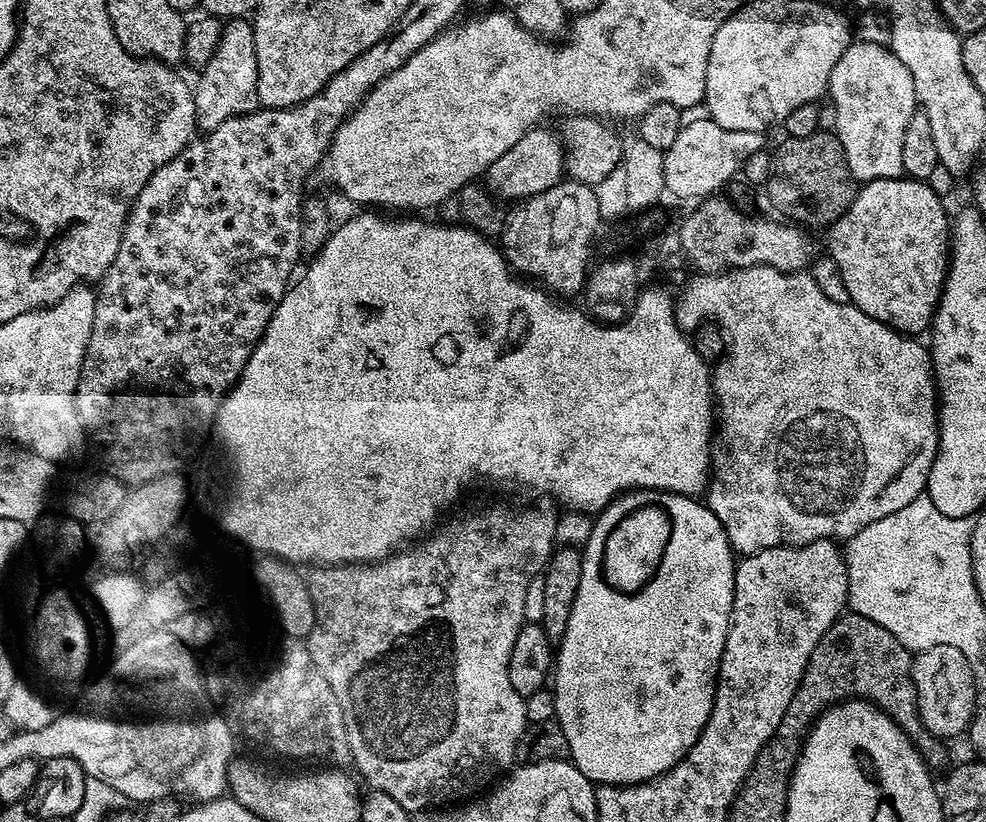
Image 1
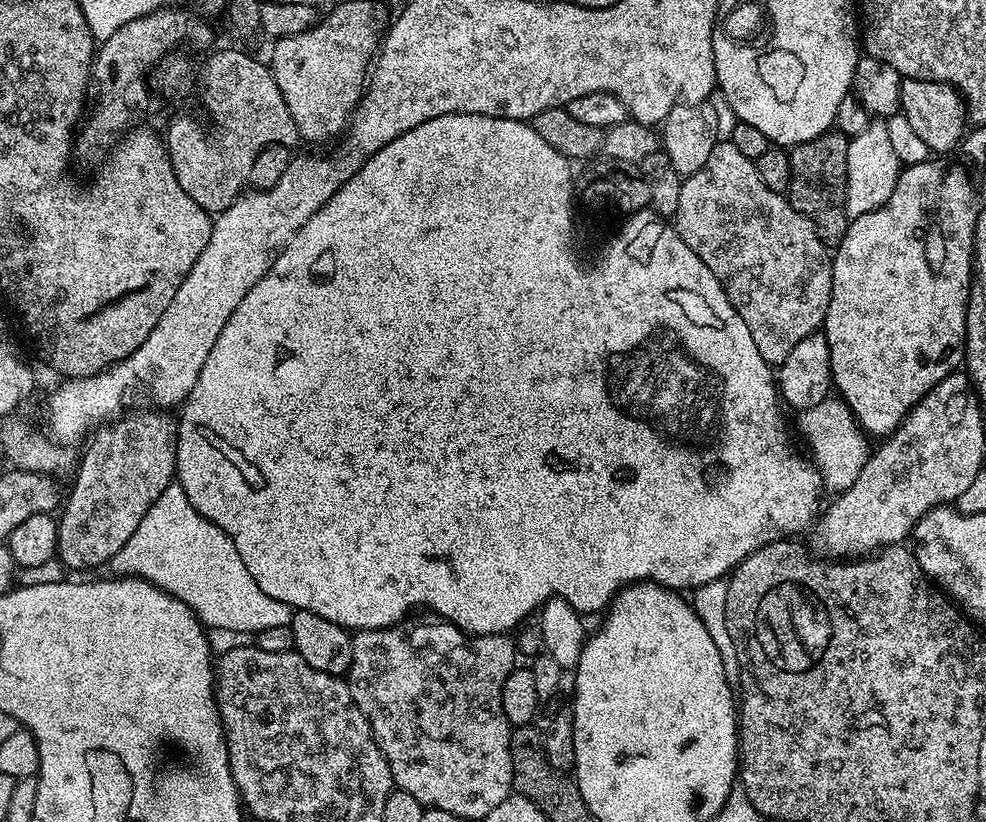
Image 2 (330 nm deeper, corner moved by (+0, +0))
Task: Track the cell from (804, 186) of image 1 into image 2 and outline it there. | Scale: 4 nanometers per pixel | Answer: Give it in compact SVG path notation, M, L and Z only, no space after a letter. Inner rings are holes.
M829 130L818 138L795 145L788 152L790 158L790 186L786 199L814 226L818 238L829 246L842 242L850 217L846 214L846 154L849 137Z

